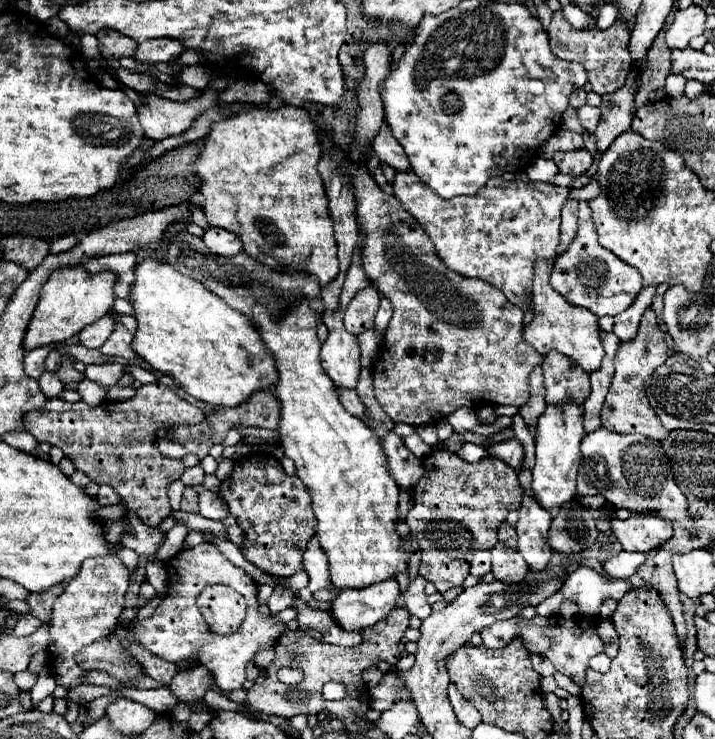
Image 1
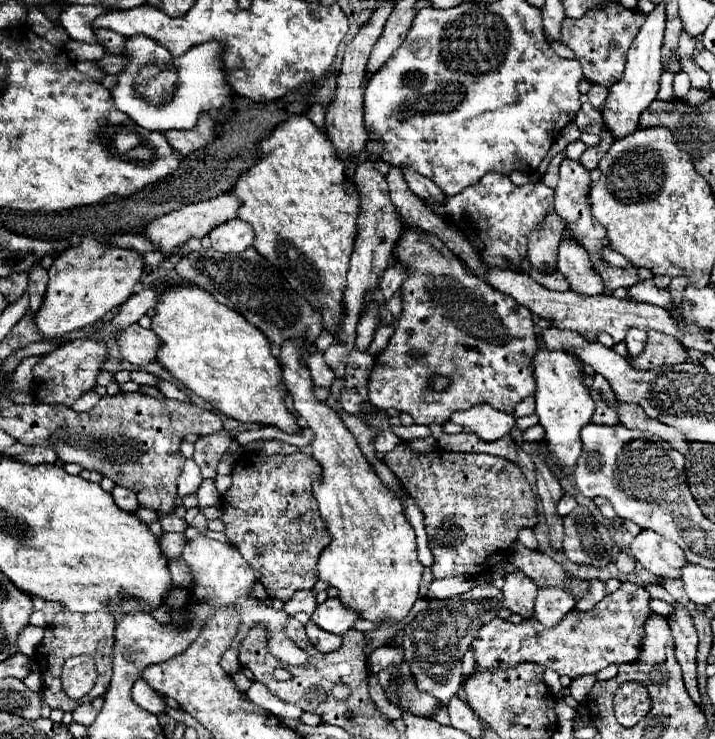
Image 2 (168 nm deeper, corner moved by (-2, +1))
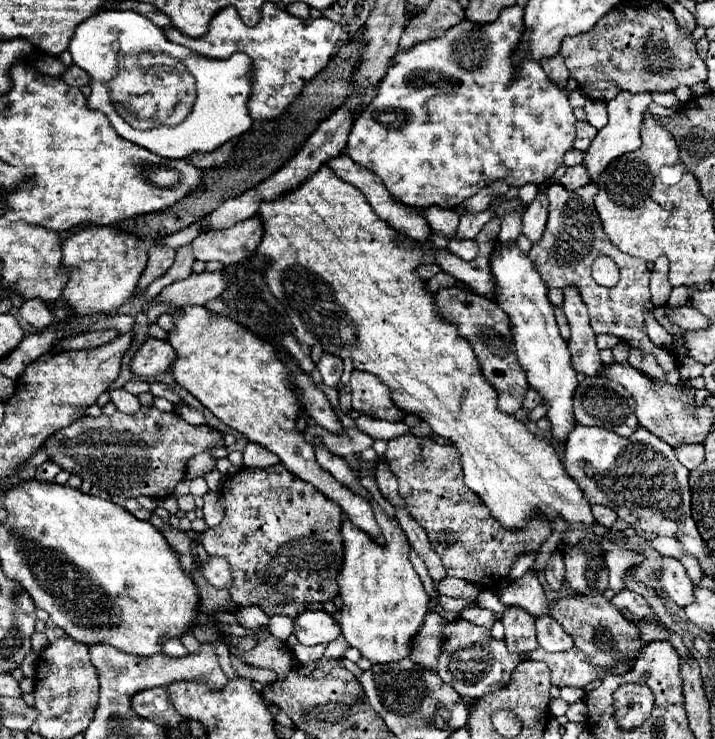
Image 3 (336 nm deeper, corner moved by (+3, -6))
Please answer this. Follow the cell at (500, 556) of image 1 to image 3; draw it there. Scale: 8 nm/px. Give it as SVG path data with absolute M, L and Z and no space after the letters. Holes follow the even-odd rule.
M511 606L503 614L503 626L505 626L505 644L511 654L527 658L529 652L537 650L535 618L529 612Z

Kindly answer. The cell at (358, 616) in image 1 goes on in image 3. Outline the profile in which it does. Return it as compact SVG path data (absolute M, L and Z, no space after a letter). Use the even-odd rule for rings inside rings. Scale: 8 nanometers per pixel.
M305 610L293 620L293 634L299 644L315 646L341 636L341 628L325 610Z

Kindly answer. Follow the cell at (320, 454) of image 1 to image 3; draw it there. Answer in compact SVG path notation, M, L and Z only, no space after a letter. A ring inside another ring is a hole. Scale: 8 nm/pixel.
M315 438L315 452L317 452L317 462L321 468L329 470L341 484L349 486L357 494L365 496L377 516L381 534L385 536L387 544L379 546L375 544L365 532L361 532L357 526L353 526L349 520L343 522L341 526L341 536L343 536L343 568L341 576L337 578L339 582L339 596L343 600L343 610L341 610L341 632L351 648L357 648L363 658L367 658L373 664L387 664L387 662L397 662L411 652L411 642L415 634L421 630L425 622L425 614L429 612L429 596L423 590L423 582L419 574L415 572L411 560L409 560L409 544L403 534L403 530L397 526L395 520L389 520L377 502L373 502L371 494L359 484L359 478L353 474L349 464L329 452L323 444L321 438Z

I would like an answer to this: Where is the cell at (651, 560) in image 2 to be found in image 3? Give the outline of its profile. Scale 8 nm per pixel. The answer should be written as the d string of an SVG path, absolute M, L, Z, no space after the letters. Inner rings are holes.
M663 558L663 572L659 576L663 590L669 594L669 598L685 608L689 604L693 604L695 596L693 596L693 582L687 576L685 568L675 560L675 558Z

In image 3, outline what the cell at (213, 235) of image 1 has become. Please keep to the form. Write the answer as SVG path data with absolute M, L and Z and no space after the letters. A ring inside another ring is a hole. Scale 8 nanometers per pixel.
M259 216L239 222L229 230L209 230L197 236L191 246L195 258L201 262L219 260L225 266L249 258L263 238L263 224Z

